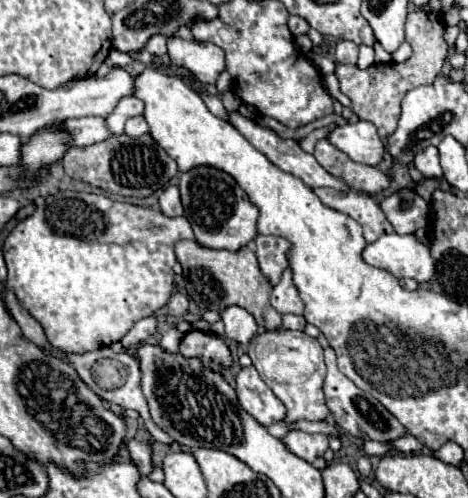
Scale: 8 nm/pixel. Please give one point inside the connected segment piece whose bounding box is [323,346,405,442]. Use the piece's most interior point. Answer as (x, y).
(359, 414)

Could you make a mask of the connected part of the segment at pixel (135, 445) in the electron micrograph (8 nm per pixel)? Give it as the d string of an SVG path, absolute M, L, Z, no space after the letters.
M131 440L129 452L131 452L131 460L139 468L139 472L143 476L147 476L153 470L153 450L151 450L151 446L145 444L145 442L139 442L139 440Z

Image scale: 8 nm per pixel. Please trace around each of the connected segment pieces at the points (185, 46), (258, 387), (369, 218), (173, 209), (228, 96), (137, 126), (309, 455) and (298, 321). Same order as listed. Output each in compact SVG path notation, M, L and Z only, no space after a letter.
M171 36L167 42L167 52L171 58L171 66L187 68L201 84L215 84L219 74L223 72L225 52L211 42Z
M253 366L241 368L241 372L237 374L235 390L241 406L263 426L271 426L279 420L285 420L285 404L261 380Z
M317 188L315 194L319 196L319 200L325 206L339 210L339 212L351 216L353 220L357 220L363 226L363 236L367 242L375 242L381 234L393 232L391 224L387 222L385 214L381 212L379 204L369 194L359 194L355 190L341 192L341 190L333 190L333 188Z
M169 186L159 196L159 206L161 206L161 212L165 216L181 216L183 214L183 206L181 206L181 200L179 200L179 188L177 186Z
M231 90L221 92L221 94L219 94L219 98L221 98L221 102L223 102L223 106L225 106L225 110L227 110L227 112L237 110L237 108L239 108L239 104L241 104L241 100L239 100Z
M133 116L125 122L125 134L129 134L131 138L139 138L141 134L149 132L149 124L145 122L143 116Z
M301 430L287 432L283 442L293 454L307 462L313 462L317 456L323 456L329 448L329 440L325 434L305 434Z
M285 314L283 316L283 328L287 330L303 330L305 328L305 318L297 316L297 314Z

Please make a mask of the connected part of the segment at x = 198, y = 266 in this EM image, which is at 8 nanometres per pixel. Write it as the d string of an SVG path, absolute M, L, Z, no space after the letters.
M181 240L175 244L175 254L183 266L187 294L191 300L197 302L197 306L223 312L227 306L237 304L245 308L249 314L253 314L257 324L263 326L265 330L277 330L281 326L281 314L269 304L271 286L263 278L257 264L257 256L251 248L243 246L237 252L209 250L205 246L199 246L199 242L195 240Z

